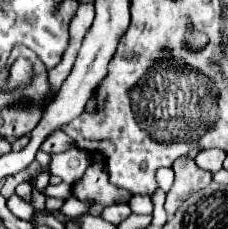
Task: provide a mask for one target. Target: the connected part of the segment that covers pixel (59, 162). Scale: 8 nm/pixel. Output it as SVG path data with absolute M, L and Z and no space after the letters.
M71 147L63 153L51 153L49 161L51 175L59 175L69 185L79 181L87 167L89 167L87 151L81 151L79 147Z

